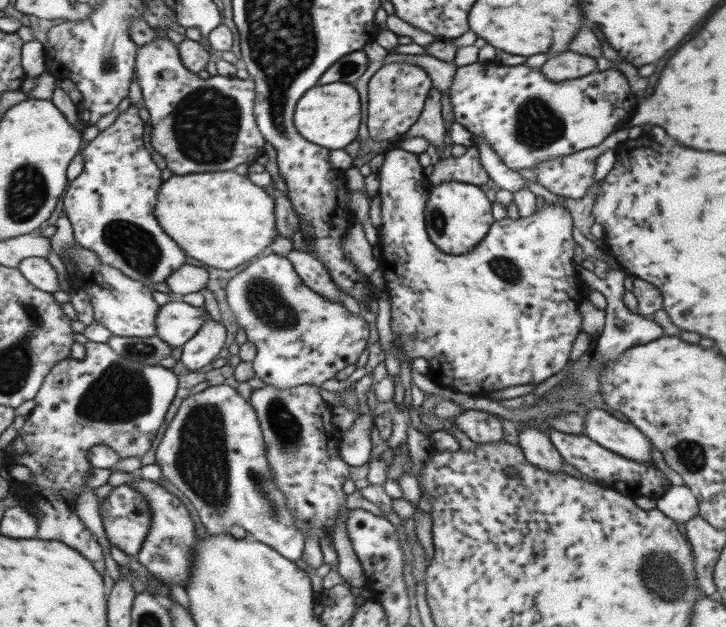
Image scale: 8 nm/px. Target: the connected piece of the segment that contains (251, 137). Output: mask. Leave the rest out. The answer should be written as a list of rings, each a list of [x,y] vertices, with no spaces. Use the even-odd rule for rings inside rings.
[[[159,36],[138,47],[135,64],[135,76],[141,88],[143,106],[150,113],[150,144],[174,174],[184,176],[194,172],[232,171],[244,162],[251,165],[263,154],[265,140],[254,116],[255,84],[252,78],[217,75],[215,79],[202,79],[184,66],[178,45]]]

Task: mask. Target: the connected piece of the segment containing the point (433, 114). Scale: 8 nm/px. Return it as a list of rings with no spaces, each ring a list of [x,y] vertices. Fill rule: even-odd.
[[[430,88],[428,98],[425,100],[425,105],[418,120],[408,128],[406,134],[402,134],[401,138],[422,136],[434,144],[440,156],[443,157],[444,138],[446,136],[446,124],[442,117],[442,106],[440,104],[441,92],[434,88]]]

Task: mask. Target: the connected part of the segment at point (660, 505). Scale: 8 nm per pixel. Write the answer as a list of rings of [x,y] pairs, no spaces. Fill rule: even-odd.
[[[679,483],[668,486],[666,492],[657,497],[657,509],[677,523],[685,523],[699,514],[699,504],[694,493]]]

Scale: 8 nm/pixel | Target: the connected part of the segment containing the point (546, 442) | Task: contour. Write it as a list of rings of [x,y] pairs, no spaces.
[[[523,427],[519,433],[518,445],[523,450],[530,464],[550,474],[564,472],[564,459],[551,443],[549,436],[541,430],[532,427]]]

